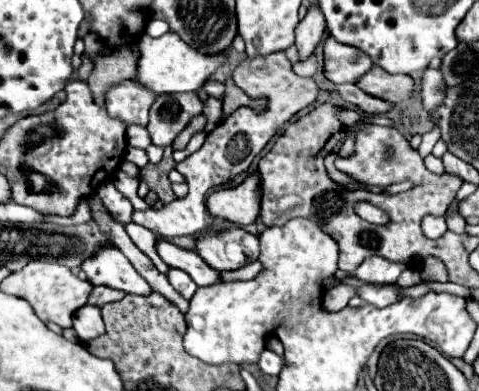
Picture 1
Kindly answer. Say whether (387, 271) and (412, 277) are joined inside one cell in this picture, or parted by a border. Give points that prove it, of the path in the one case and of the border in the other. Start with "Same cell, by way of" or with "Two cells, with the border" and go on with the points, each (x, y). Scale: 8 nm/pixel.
Two cells, with the border (396, 283), (401, 273), (404, 270), (406, 270), (409, 266)

